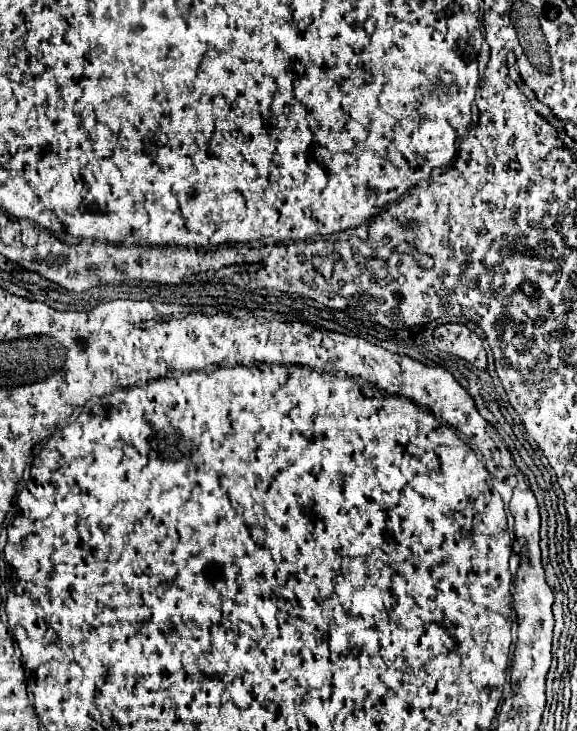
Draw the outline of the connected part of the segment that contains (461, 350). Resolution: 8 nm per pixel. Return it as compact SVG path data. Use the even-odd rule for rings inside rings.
M441 324L435 328L433 338L437 350L459 356L479 370L487 370L487 354L483 348L483 340L465 324Z

